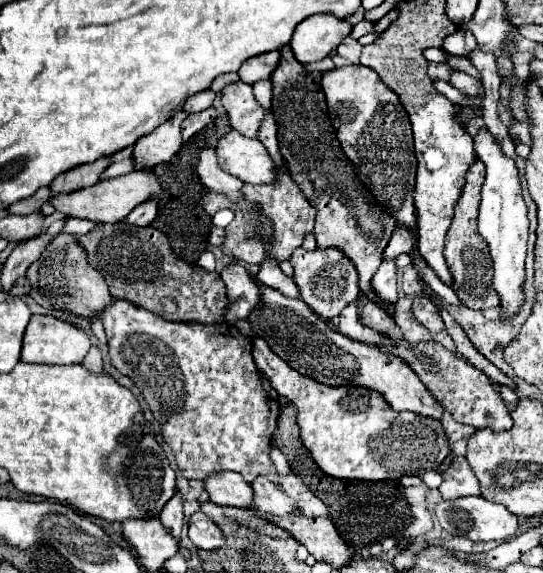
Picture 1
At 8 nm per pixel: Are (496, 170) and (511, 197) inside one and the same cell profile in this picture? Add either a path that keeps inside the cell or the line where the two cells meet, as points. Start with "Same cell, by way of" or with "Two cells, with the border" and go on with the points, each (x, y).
Same cell, by way of (505, 185)

